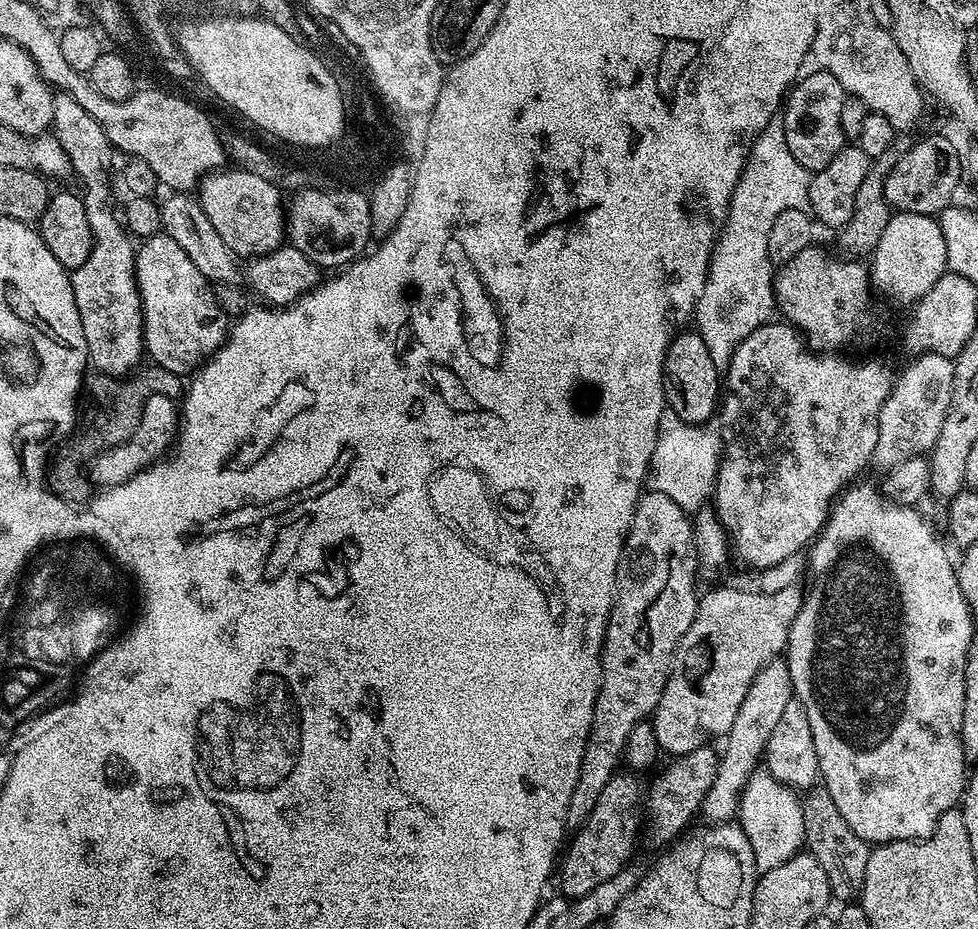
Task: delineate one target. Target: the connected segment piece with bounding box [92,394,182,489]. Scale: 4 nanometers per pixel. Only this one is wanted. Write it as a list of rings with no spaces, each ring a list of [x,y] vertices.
[[[162,394],[149,395],[144,401],[144,408],[140,411],[140,421],[131,438],[125,444],[104,450],[92,460],[94,461],[92,464],[93,482],[104,484],[100,486],[109,489],[115,484],[121,484],[132,476],[138,475],[144,469],[153,467],[173,447],[178,436],[181,415],[177,401]]]

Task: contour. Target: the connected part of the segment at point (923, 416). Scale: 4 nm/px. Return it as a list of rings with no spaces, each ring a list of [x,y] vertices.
[[[925,352],[917,355],[916,360],[904,373],[899,373],[898,379],[893,383],[892,392],[878,417],[878,446],[874,457],[875,463],[881,464],[884,470],[900,467],[916,456],[931,453],[938,438],[938,430],[942,430],[942,422],[946,418],[946,410],[950,406],[950,394],[954,386],[954,363],[949,357],[939,356],[937,352]]]

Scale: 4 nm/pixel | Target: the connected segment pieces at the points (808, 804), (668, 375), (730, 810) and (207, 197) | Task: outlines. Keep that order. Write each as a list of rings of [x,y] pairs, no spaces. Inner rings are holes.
[[[813,786],[807,789],[803,797],[802,819],[805,822],[804,843],[807,851],[826,870],[826,878],[830,878],[830,890],[833,897],[840,902],[852,902],[859,897],[864,890],[864,879],[866,878],[866,862],[870,845],[868,841],[858,838],[854,830],[850,830],[846,818],[842,818],[834,798],[830,798],[827,788]]]
[[[677,331],[668,343],[668,354],[664,359],[664,398],[667,407],[687,425],[707,425],[717,415],[722,400],[722,372],[714,366],[706,342],[702,342],[699,331]]]
[[[773,658],[760,668],[738,710],[738,718],[734,718],[734,726],[726,734],[723,741],[724,752],[722,750],[717,766],[717,776],[703,802],[702,816],[708,819],[705,821],[722,824],[737,815],[744,788],[768,751],[770,734],[774,734],[774,726],[778,726],[778,721],[782,718],[786,702],[794,698],[788,665],[783,659],[779,659]]]
[[[217,170],[200,181],[199,204],[234,257],[268,255],[281,247],[286,238],[286,210],[281,189],[257,174],[243,170],[228,171]]]

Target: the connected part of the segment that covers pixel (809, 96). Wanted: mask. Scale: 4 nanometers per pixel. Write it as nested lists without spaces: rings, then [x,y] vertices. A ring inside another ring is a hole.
[[[815,70],[807,76],[801,75],[796,83],[792,85],[783,105],[782,123],[786,134],[786,146],[790,146],[790,154],[798,158],[798,162],[809,174],[821,172],[834,158],[846,147],[846,137],[842,130],[842,102],[846,95],[842,82],[834,78],[834,74],[823,70]]]

